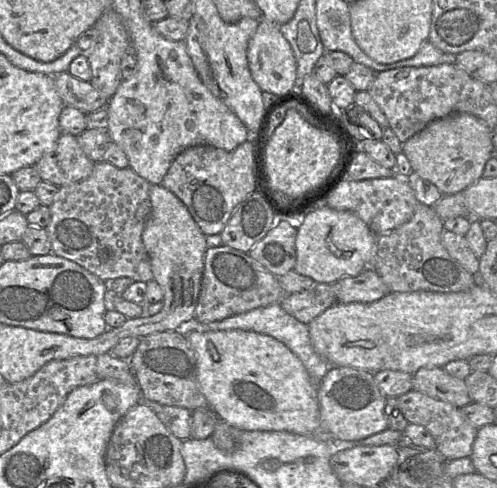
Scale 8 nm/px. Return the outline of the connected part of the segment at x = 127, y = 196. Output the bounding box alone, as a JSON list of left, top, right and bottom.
[45,161,153,284]

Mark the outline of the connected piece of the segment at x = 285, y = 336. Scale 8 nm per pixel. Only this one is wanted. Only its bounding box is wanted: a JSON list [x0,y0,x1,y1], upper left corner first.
[195,304,332,385]

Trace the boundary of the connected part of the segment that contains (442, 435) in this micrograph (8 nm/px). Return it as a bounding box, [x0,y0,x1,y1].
[397,389,477,460]

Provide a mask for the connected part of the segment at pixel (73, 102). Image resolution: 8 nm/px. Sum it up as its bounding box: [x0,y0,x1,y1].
[52,71,109,114]

